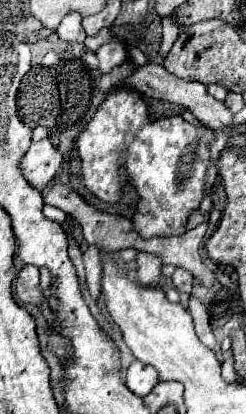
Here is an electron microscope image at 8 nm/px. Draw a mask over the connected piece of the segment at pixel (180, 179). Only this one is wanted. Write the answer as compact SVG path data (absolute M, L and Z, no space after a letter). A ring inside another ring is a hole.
M172 115L151 120L151 125L143 129L143 135L149 139L149 145L145 141L143 149L139 151L135 135L129 151L131 157L135 155L135 159L139 159L131 169L133 183L127 183L133 186L141 197L137 203L133 225L145 239L153 235L181 235L185 231L185 221L189 213L197 211L203 199L205 171L209 167L209 143L213 141L213 133L205 127L201 129L193 125L181 115Z

